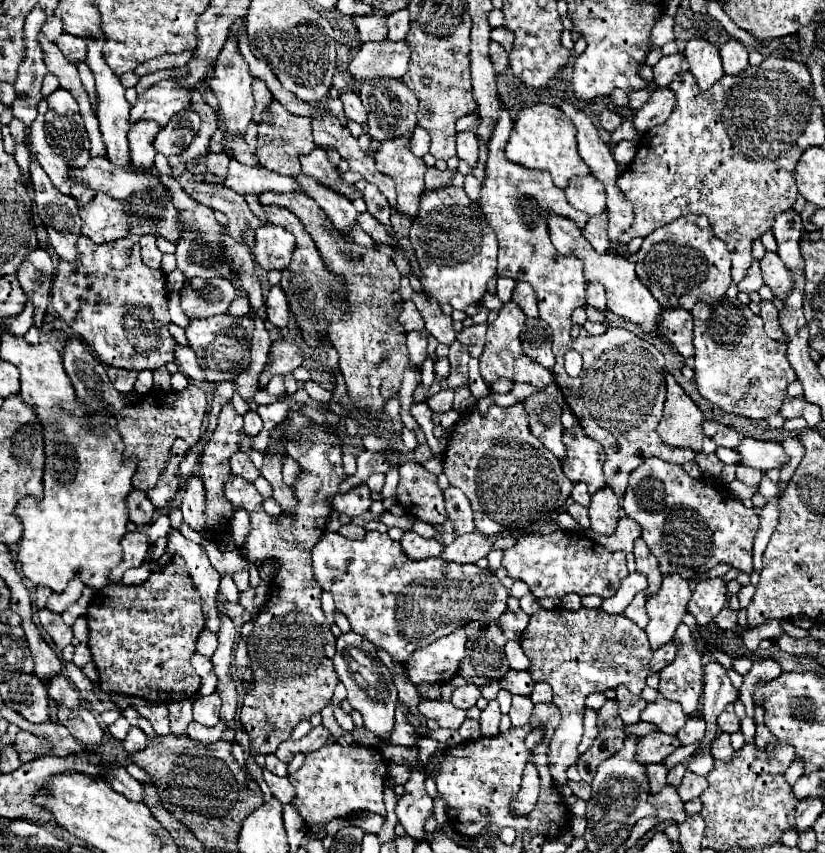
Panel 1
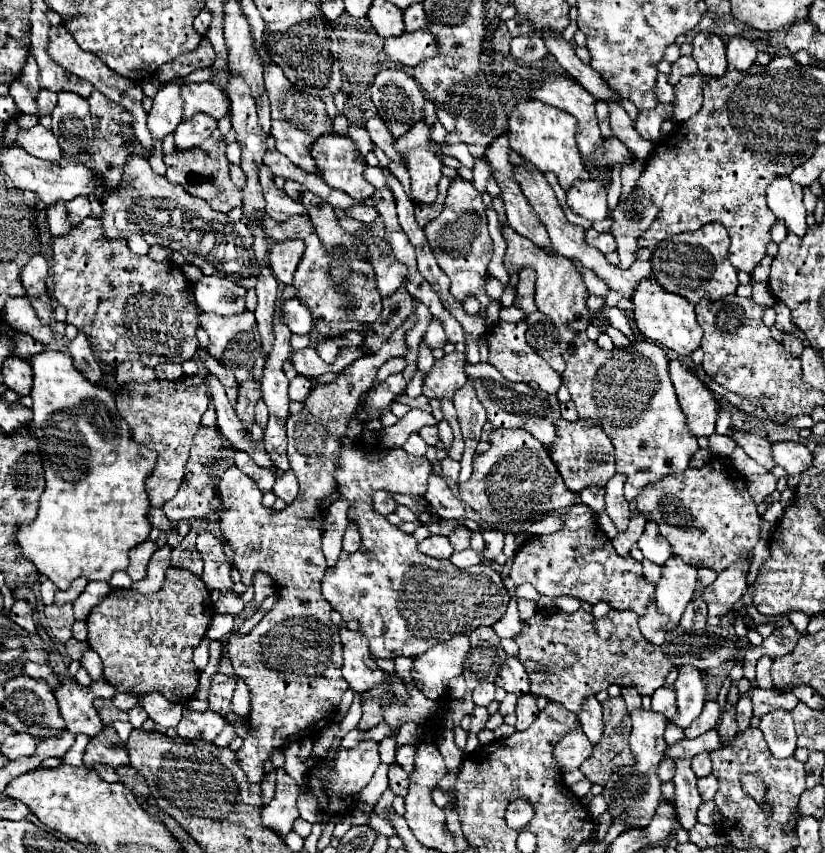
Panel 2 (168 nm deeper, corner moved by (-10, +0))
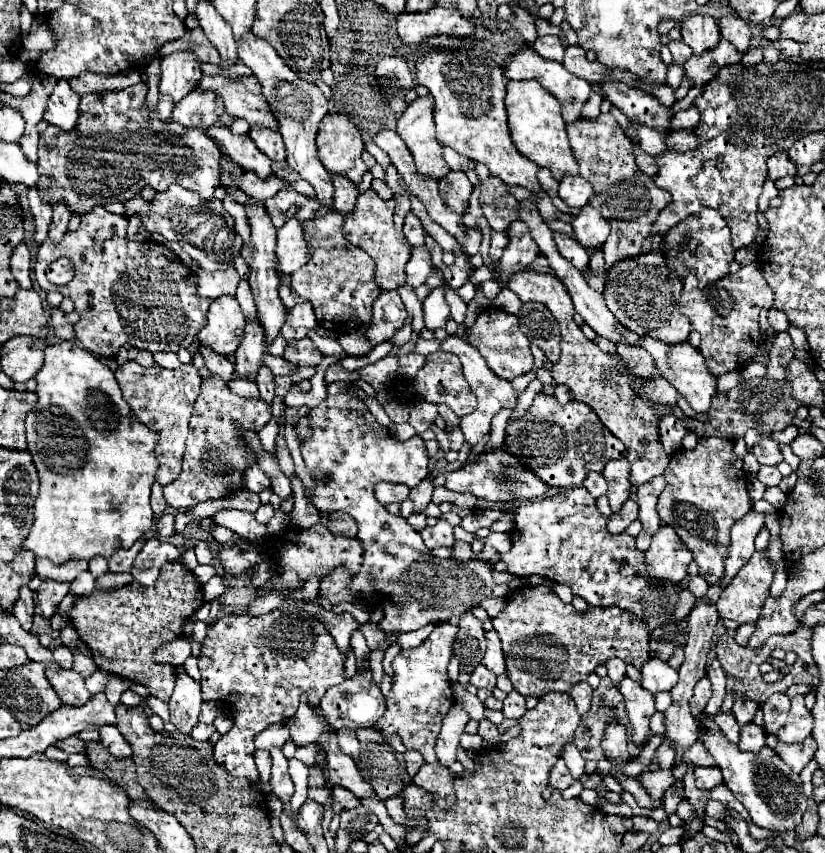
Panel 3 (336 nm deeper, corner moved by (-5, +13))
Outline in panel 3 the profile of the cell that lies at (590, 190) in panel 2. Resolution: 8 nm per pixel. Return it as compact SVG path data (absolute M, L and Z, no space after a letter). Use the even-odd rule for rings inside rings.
M566 174L560 182L560 198L572 206L572 208L582 208L590 202L590 198L594 196L594 188L592 184L582 178L582 176L572 176L572 174Z

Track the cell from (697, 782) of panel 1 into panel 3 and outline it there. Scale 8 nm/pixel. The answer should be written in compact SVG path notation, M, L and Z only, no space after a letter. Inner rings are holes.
M696 768L694 776L696 776L698 790L710 790L710 788L722 784L722 774L718 768Z

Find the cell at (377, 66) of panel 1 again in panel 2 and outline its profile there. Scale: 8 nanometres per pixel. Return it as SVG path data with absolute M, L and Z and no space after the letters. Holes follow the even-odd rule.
M417 29L413 33L403 33L399 37L391 37L385 41L385 55L395 63L405 67L415 67L429 57L439 55L437 41L433 39L429 29Z

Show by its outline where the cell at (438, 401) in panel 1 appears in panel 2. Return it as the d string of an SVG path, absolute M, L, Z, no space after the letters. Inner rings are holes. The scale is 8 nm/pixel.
M441 421L439 423L439 439L443 441L443 449L449 451L451 449L451 443L453 443L453 431L451 431L451 427L449 427L447 421Z

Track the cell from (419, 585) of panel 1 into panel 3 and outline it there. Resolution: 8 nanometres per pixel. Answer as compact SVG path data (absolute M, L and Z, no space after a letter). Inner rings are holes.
M346 382L330 384L326 400L320 402L316 408L312 408L310 426L314 432L312 432L312 438L308 438L300 450L302 450L306 466L312 470L314 478L320 482L314 490L312 504L318 510L320 508L326 508L328 512L342 510L356 520L356 526L358 526L356 538L360 540L360 544L364 548L364 560L362 560L360 570L356 574L350 574L350 570L346 566L338 566L330 574L326 574L320 580L320 594L324 598L328 598L330 604L352 602L352 604L360 604L366 608L380 608L384 612L384 616L378 622L378 626L388 636L420 630L430 624L458 620L458 616L480 606L482 600L492 598L492 596L506 596L510 592L508 586L494 582L494 578L492 578L494 568L484 560L468 560L468 562L460 562L456 558L440 560L440 558L432 556L430 552L422 554L420 560L414 560L414 528L402 516L390 514L374 498L374 486L382 480L405 484L409 488L414 488L422 482L428 476L428 462L430 462L430 458L426 454L426 446L424 446L426 442L420 436L414 436L406 442L392 438L388 428L384 428L382 424L376 422L376 418L370 414L368 406L360 398L346 394L342 390L346 386L348 386Z

